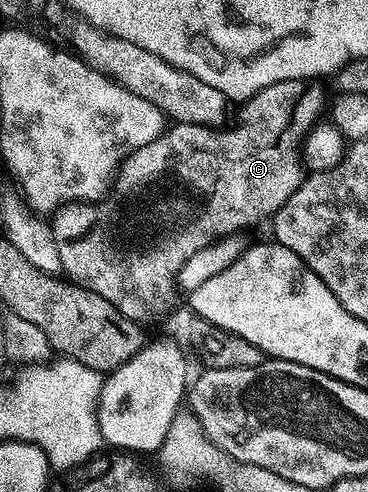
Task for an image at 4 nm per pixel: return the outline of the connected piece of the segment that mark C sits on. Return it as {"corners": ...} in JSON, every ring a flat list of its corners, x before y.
{"corners":[[289,79,268,85,268,89,260,89,260,93,241,104,238,125,228,131,191,123,174,123,171,131,169,128,164,143,170,146,168,154,176,161,178,171,182,171,182,175,210,175,214,203,210,203,210,215,206,215,206,223,210,223,210,227,206,227,206,235,220,239,224,235,245,232,245,227,261,219,269,220,274,212,281,209,284,201,296,193,304,178,302,146,312,128,323,118,322,110,328,107,322,85,321,82,304,79]]}

